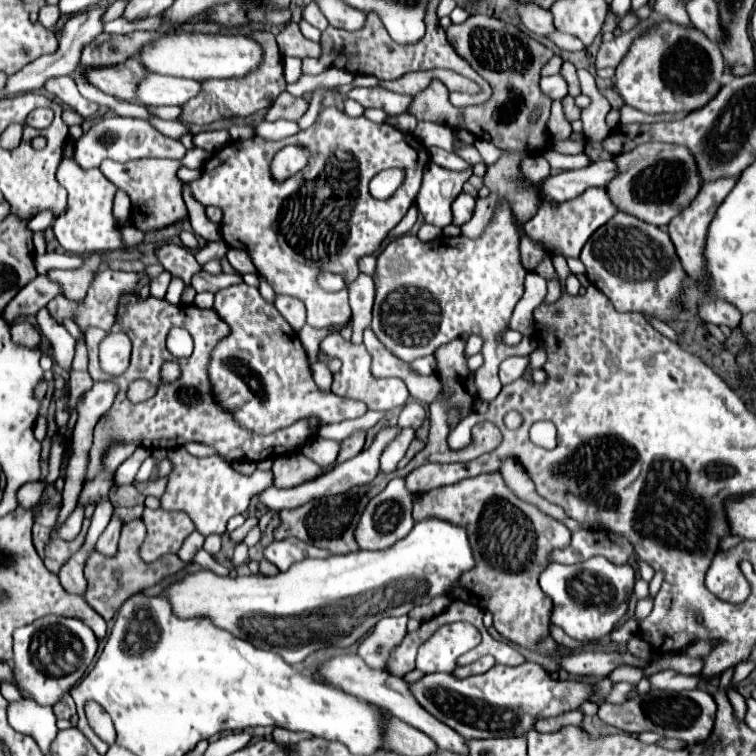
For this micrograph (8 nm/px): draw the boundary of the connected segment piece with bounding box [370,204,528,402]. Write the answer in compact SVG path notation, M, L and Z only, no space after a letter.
M506 204L496 208L496 216L492 224L486 228L486 232L470 240L466 236L454 236L446 238L440 236L432 242L420 242L416 236L404 234L402 238L392 240L376 258L376 272L372 274L376 296L374 296L374 320L372 320L372 332L380 342L400 360L412 362L416 358L434 354L442 344L452 342L454 338L462 338L464 334L476 334L484 340L480 354L484 356L483 365L474 372L478 398L490 402L500 392L502 384L498 380L498 366L508 356L524 356L522 348L510 348L498 344L496 336L504 330L508 330L510 316L514 312L514 306L524 294L524 278L528 270L520 262L520 236L516 230L516 222L512 218L512 212Z

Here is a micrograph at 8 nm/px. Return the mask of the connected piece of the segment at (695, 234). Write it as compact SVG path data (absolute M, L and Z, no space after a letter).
M724 178L724 180L716 180L710 184L702 184L700 192L696 194L696 198L690 202L690 206L686 206L678 216L674 216L668 224L668 234L672 244L676 246L676 254L686 270L686 274L690 274L696 282L700 282L704 286L706 282L706 270L704 270L704 258L702 258L702 248L704 248L704 238L708 232L708 222L714 218L716 208L722 204L722 200L728 196L728 192L734 188L736 178Z

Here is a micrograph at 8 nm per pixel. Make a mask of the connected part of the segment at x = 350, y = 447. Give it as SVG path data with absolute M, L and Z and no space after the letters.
M356 432L348 440L344 440L342 442L342 450L340 450L340 454L338 454L338 458L336 458L336 462L332 466L338 466L340 462L356 456L364 448L364 438L366 438L366 432Z

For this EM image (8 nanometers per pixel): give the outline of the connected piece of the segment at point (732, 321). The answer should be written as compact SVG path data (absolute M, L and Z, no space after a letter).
M704 300L700 304L700 318L708 324L716 326L728 326L736 328L740 324L742 314L728 302L718 302L718 300Z

